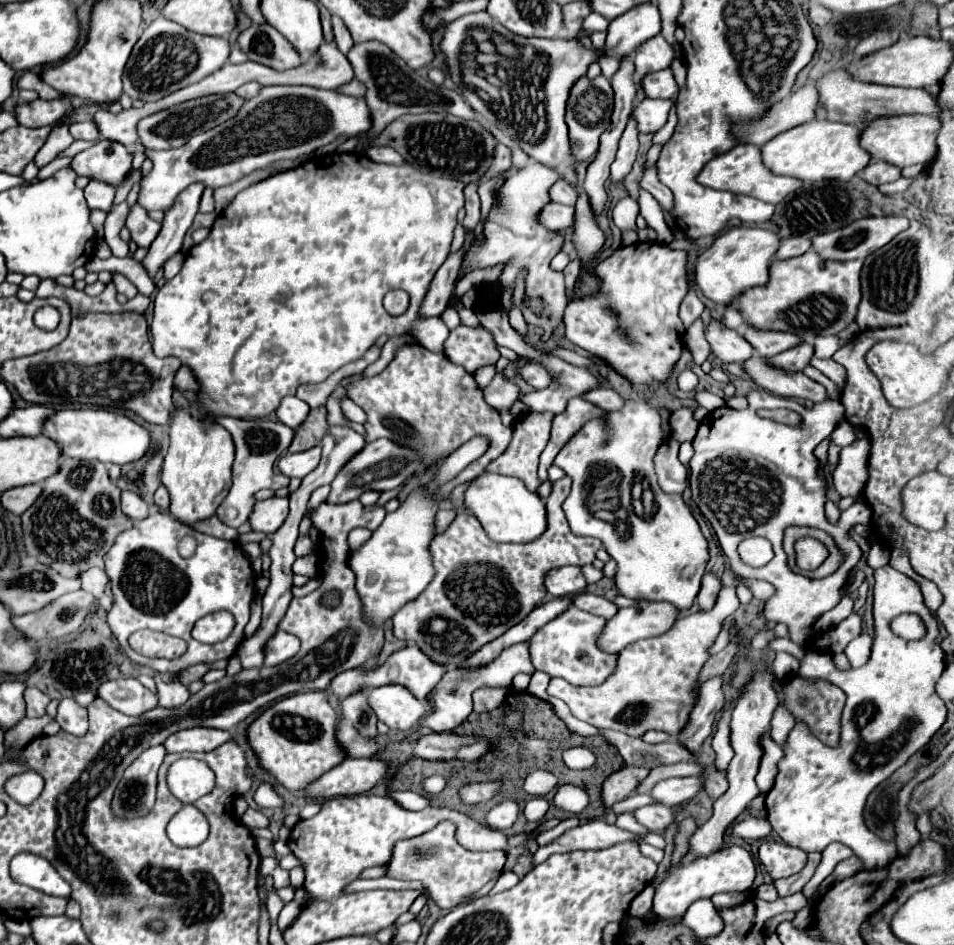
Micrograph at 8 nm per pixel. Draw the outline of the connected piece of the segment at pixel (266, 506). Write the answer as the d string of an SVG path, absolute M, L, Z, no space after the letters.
M273 496L269 500L257 502L255 510L249 518L249 524L253 526L255 532L265 532L265 534L273 534L287 518L289 512L289 500L287 498L279 498Z

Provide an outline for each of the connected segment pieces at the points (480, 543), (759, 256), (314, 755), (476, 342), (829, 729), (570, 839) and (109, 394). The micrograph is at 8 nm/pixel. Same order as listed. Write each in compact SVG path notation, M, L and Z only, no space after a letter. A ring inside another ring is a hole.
M563 476L561 480L555 480L551 484L553 484L551 494L545 500L547 530L535 542L527 542L527 544L497 544L497 542L487 538L483 526L479 524L479 520L473 514L457 516L451 522L451 526L431 542L431 556L433 556L433 564L435 564L435 570L437 570L435 580L427 586L427 590L423 594L419 594L417 600L405 604L393 616L393 632L395 632L395 636L399 640L415 640L415 644L427 656L431 656L435 662L455 666L455 664L463 662L467 656L471 656L475 650L479 650L483 644L487 644L487 642L499 638L501 634L505 634L513 624L519 624L523 618L527 618L527 614L535 606L539 606L543 602L543 598L545 598L543 576L549 570L561 568L561 566L567 566L567 564L583 564L583 566L591 564L595 560L595 552L601 548L601 542L597 538L573 536L573 532L567 526L567 518L563 514L563 508L561 508L563 500L571 492L571 478ZM431 618L445 618L451 624L455 624L457 628L461 628L463 632L445 632L445 634L441 634L437 638L431 638L435 634L423 632Z
M739 226L719 236L711 248L701 252L695 264L695 280L699 290L717 304L729 306L737 296L755 286L765 286L769 278L769 264L781 244L781 238L763 228Z
M323 690L293 694L265 708L249 726L249 744L257 752L261 766L277 778L279 784L299 792L347 758L347 752L335 738L337 724L339 712L329 704Z
M459 326L451 330L445 342L445 356L473 374L481 366L495 364L501 354L487 330Z
M792 676L785 681L785 702L797 720L803 720L815 736L827 746L839 746L841 732L841 713L845 705L845 693L825 680L805 680L800 676Z
M591 820L587 824L579 824L567 832L563 832L553 844L539 848L533 854L533 864L541 864L555 852L573 852L573 850L591 850L591 848L607 848L627 840L639 840L641 836L623 830L615 824L607 824L603 820Z
M87 314L73 318L71 332L59 346L33 356L7 360L1 368L1 378L11 382L27 402L45 404L53 408L107 408L131 410L151 424L167 424L173 408L173 376L181 366L175 358L157 358L149 342L149 326L143 314Z

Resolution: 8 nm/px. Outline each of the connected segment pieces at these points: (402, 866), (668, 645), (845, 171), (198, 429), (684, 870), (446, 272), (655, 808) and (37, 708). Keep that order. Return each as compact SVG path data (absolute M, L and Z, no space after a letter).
M439 822L439 826L435 826L427 834L397 842L391 860L387 862L385 876L397 880L419 880L423 884L425 894L439 908L451 910L457 904L461 904L469 894L485 886L489 880L497 878L503 872L503 864L505 864L503 850L471 852L457 842L453 822Z
M723 586L711 610L699 610L687 618L679 618L667 634L633 642L621 650L617 670L605 684L581 688L571 686L563 678L551 678L550 696L563 700L575 718L589 722L595 728L611 728L629 736L643 736L647 730L663 730L671 736L679 736L697 702L699 672L709 660L709 648L713 646L723 620L737 608L739 600L735 588Z
M813 120L801 126L795 126L771 142L767 142L763 150L765 166L781 176L793 176L799 180L851 180L857 172L861 172L869 162L871 154L859 146L861 130L829 120Z
M175 410L169 432L169 448L161 472L161 482L171 496L169 512L175 520L181 524L195 524L215 516L215 510L231 488L233 452L231 434L223 426L211 424L207 432L207 424L193 418L189 410Z
M685 818L679 824L677 838L675 838L675 852L671 860L671 874L667 876L665 882L655 890L655 900L653 900L653 912L659 916L683 916L685 910L691 906L691 902L699 898L711 898L717 892L735 892L735 890L749 890L753 880L755 880L755 862L751 854L737 846L737 848L721 848L719 852L707 856L707 858L697 858L689 862L687 866L677 866L679 858L685 856L689 848L689 836L695 832L697 824L693 818Z
M467 234L465 238L465 246L457 252L457 254L451 254L445 264L437 270L431 286L429 286L429 292L427 292L427 298L423 300L423 306L419 308L423 318L431 318L431 316L441 316L441 312L447 308L447 302L455 290L455 280L457 280L457 274L459 274L459 268L461 268L461 260L463 260L463 254L465 250L471 246L473 242L473 236Z
M653 804L653 806L643 806L635 810L635 818L647 826L649 832L663 832L669 826L673 826L675 822L675 814L669 806L661 806L661 804Z
M27 686L25 702L27 702L27 716L33 718L33 716L43 716L45 714L45 708L51 702L51 698L45 692L41 692L39 688L29 688Z

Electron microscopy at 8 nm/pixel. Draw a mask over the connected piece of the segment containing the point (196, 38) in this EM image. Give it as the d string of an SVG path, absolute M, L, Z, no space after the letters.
M157 18L145 28L143 36L133 46L131 58L123 74L123 90L133 100L155 102L219 70L227 62L229 52L231 52L231 46L227 38L195 34L179 26L177 22L171 22L167 18Z

